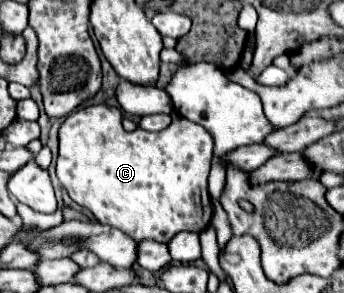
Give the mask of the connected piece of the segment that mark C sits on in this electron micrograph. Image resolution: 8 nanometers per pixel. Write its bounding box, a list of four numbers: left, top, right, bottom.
[56,104,212,242]

